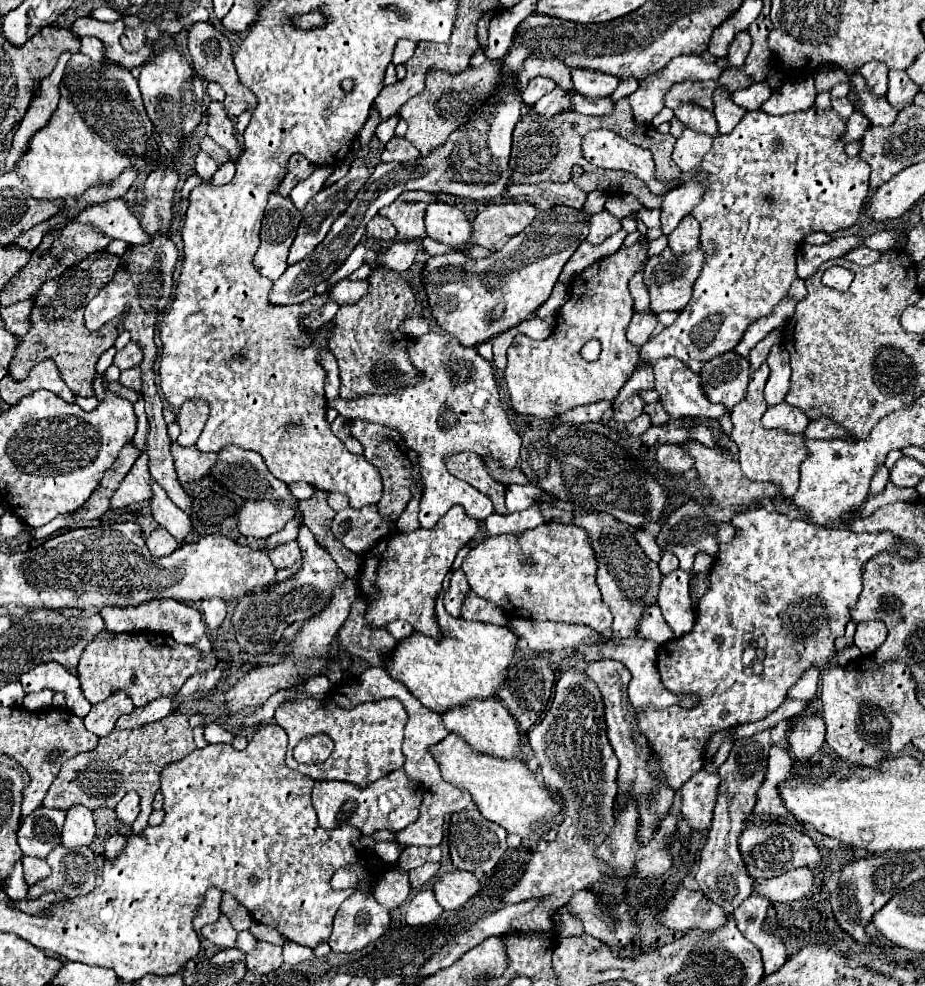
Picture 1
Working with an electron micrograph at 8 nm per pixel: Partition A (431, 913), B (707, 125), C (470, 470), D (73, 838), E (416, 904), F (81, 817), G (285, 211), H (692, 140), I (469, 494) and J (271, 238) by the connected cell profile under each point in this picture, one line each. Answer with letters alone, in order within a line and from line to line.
A E
B
C
D F
G J
H
I

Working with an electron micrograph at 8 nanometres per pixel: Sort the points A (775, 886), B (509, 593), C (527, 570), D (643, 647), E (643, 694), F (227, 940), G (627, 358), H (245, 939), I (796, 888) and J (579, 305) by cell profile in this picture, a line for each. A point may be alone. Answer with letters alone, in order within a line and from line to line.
A I
B C
D E
F
G J
H

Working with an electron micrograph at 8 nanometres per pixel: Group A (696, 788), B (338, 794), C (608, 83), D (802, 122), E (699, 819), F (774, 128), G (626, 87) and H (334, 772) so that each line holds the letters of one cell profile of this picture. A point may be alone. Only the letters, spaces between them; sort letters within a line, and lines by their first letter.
A E
B
C
D F
G
H

